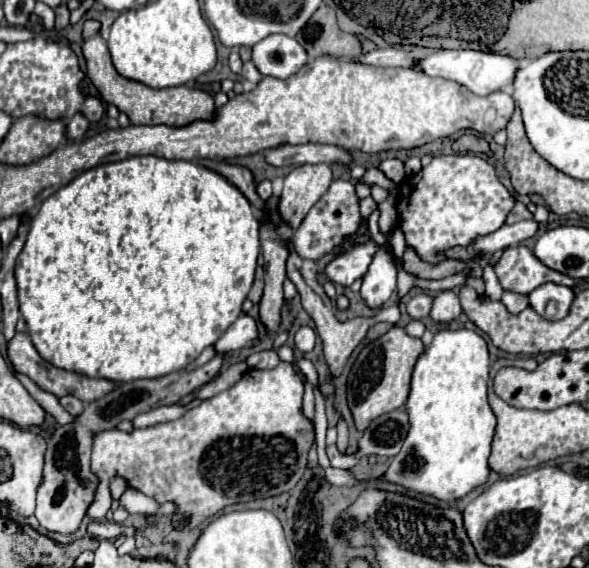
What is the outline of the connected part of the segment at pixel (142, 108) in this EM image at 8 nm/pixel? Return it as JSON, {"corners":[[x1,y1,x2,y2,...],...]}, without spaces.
{"corners":[[87,19,83,23,83,45,81,45,83,57,85,57,85,71,89,81,97,87,103,101,115,105,119,111,127,113,133,125,187,125,197,119,211,119,215,115,213,97,205,91,191,89,191,87,169,87,169,89,151,89,139,81,131,81,121,77,113,63,111,55,107,51,107,41,101,37,101,23,95,19]]}

